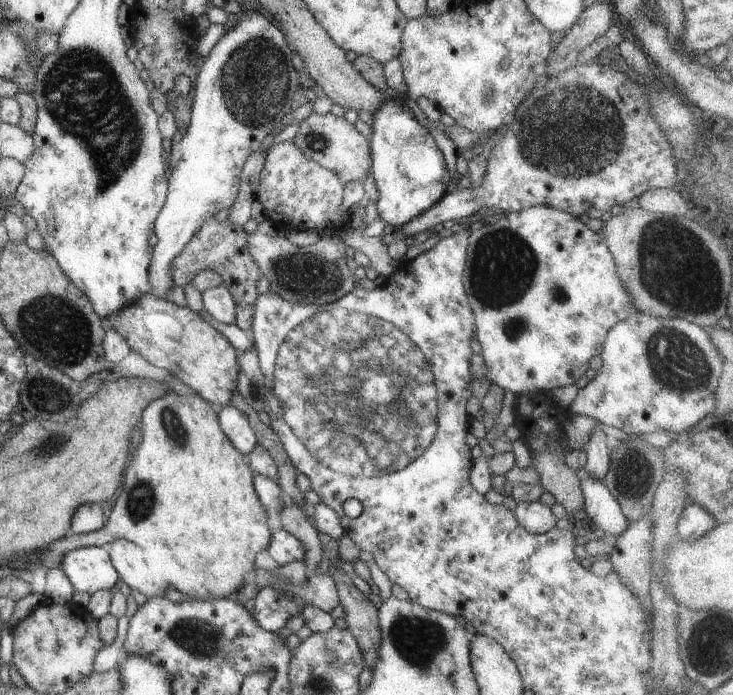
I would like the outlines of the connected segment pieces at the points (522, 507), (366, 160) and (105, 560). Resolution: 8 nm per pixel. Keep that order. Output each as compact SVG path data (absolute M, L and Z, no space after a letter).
M538 501L516 504L514 517L519 526L529 534L543 534L555 527L556 522L549 507Z
M311 112L305 120L301 121L299 130L292 140L307 160L316 162L319 166L329 170L343 184L348 181L363 182L366 174L370 172L369 138L359 134L354 125L344 118L336 118L330 113L315 114L315 112Z
M96 546L69 550L61 558L60 569L65 572L75 592L89 595L109 591L119 578L108 551Z

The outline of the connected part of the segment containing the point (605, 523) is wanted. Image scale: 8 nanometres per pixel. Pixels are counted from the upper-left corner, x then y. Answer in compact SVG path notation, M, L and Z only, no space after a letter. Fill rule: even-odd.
M583 467L576 470L576 474L583 492L583 513L590 519L592 527L599 526L604 533L615 538L623 534L629 520L623 516L619 503L603 486L603 481L591 478Z

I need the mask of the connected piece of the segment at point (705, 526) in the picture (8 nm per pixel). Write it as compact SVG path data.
M691 502L683 509L676 522L676 532L678 537L682 537L687 542L693 542L713 530L716 520L699 504Z

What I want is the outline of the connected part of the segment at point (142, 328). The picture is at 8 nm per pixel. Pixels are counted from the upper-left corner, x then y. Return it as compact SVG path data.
M143 294L129 306L109 314L103 323L123 335L127 346L157 368L164 368L193 393L217 406L229 405L237 384L235 349L199 313L177 306L167 299Z

